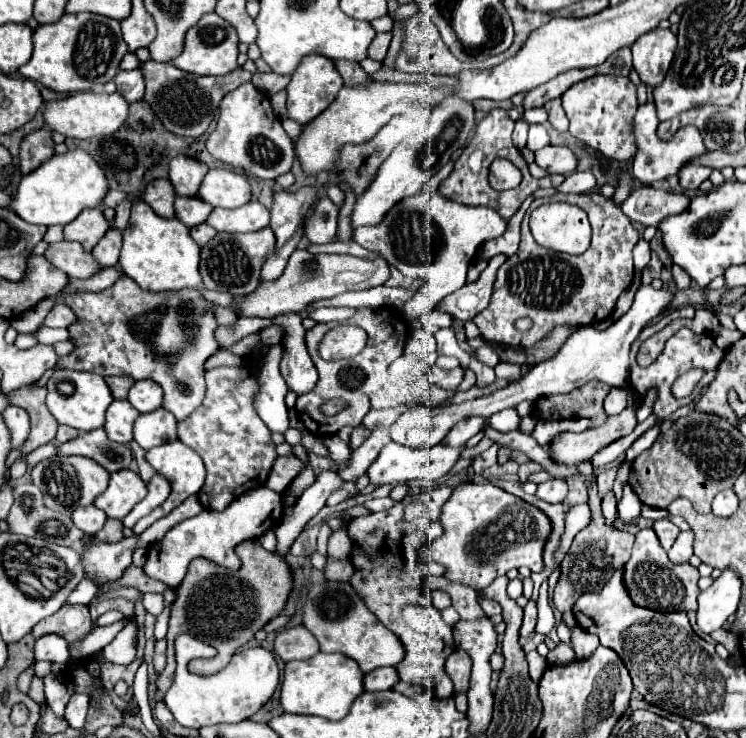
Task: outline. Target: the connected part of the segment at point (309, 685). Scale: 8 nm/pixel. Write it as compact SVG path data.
M319 652L309 660L293 660L285 664L281 686L281 706L291 714L313 714L327 720L341 720L347 716L353 700L363 692L363 672L345 654Z

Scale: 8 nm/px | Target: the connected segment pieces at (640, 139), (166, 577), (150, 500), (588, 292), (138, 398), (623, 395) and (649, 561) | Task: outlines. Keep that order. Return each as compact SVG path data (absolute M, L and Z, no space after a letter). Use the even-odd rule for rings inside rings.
M645 102L637 108L637 114L633 118L633 136L635 136L635 142L637 142L637 154L633 158L633 176L643 182L643 184L653 184L657 180L663 180L671 174L677 174L681 164L693 156L699 156L699 154L705 154L705 146L703 146L703 140L701 140L701 134L695 126L685 126L679 129L674 135L673 140L669 142L663 142L657 138L657 128L659 125L659 119L657 117L656 107L653 102Z
M261 486L253 492L249 490L241 498L235 498L235 502L231 502L221 512L203 510L201 514L173 526L161 542L149 546L153 550L147 552L147 562L143 566L143 572L153 580L159 580L171 588L177 588L185 578L189 562L199 556L209 558L221 566L229 566L231 570L237 570L241 562L233 552L235 546L245 540L255 540L267 530L273 530L273 526L277 526L281 518L283 518L283 494L277 494L267 486Z
M155 474L155 476L151 478L151 482L147 484L147 488L149 488L149 494L145 496L145 500L143 500L141 504L137 504L137 506L123 518L123 524L125 524L127 528L133 528L139 518L147 516L147 514L149 514L151 510L155 510L161 502L165 502L167 496L169 496L169 492L171 492L169 482L167 482L163 476L159 476L159 474Z
M561 192L549 198L537 198L531 202L525 218L521 222L521 244L519 252L509 256L497 272L497 280L493 286L493 296L489 306L479 312L473 322L479 326L485 342L493 346L515 346L515 348L533 348L541 340L547 338L551 330L557 326L581 328L607 320L617 304L617 298L627 290L633 282L633 258L631 250L637 244L639 234L629 222L629 218L621 212L619 206L613 204L611 198L600 193L563 194ZM563 201L581 206L591 220L593 238L591 246L585 254L571 256L559 254L539 246L529 230L529 214L533 208L547 202ZM519 318L529 318L533 326L527 332L519 332L515 322Z
M139 380L133 384L129 390L129 402L139 410L139 412L153 412L161 408L163 402L163 390L157 386L153 380Z
M613 388L605 398L605 412L609 416L613 416L613 414L619 414L623 408L627 408L627 390Z
M645 528L637 534L631 560L625 564L625 586L635 604L661 610L661 612L679 612L679 610L697 610L697 588L699 570L689 564L673 564L667 558L667 552L659 544L659 538L653 528Z

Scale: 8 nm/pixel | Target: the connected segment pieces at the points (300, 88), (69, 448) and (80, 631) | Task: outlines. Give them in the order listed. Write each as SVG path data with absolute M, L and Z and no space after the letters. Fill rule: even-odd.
M309 54L301 60L297 70L291 76L291 82L287 86L287 116L299 124L311 122L315 116L319 116L337 96L337 92L343 88L343 80L339 72L335 70L335 64L331 58L321 54Z
M105 430L83 432L77 438L57 444L57 456L85 456L101 464L107 472L119 472L129 468L131 464L131 450L125 444L113 442L107 438Z
M63 604L61 610L41 620L33 630L33 638L41 638L45 634L65 636L67 642L83 638L91 630L93 622L89 616L89 608L85 604Z

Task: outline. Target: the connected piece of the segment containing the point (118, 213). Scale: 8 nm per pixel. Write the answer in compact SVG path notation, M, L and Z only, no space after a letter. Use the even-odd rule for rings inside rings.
M121 202L121 204L115 208L115 218L113 218L113 222L111 222L111 228L125 230L127 220L129 220L129 212L131 212L131 204L129 204L129 202Z

